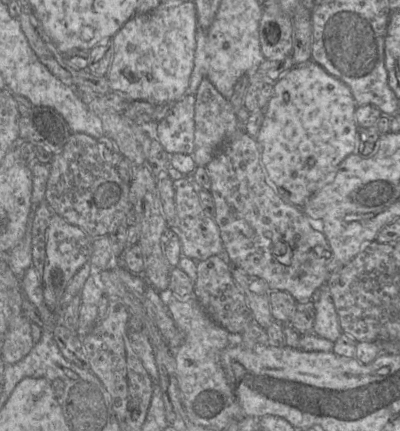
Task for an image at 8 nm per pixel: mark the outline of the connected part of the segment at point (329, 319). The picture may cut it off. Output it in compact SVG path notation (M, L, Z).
M328 284L323 285L320 290L320 298L314 302L315 320L312 332L334 343L341 335L342 328Z

